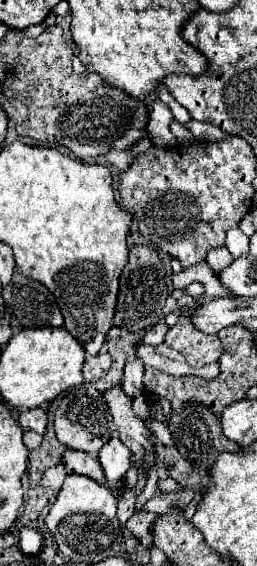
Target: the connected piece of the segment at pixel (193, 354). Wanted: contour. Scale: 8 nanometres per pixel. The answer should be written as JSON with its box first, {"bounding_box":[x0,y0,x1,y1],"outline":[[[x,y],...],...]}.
{"bounding_box":[165,313,221,367],"outline":[[[181,313],[177,325],[167,331],[165,345],[179,351],[191,367],[203,367],[203,365],[215,363],[221,355],[219,337],[193,329],[185,313]]]}

